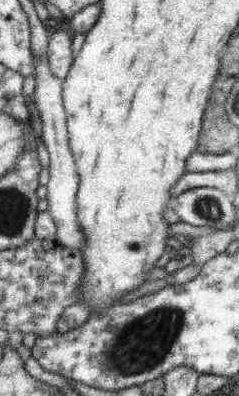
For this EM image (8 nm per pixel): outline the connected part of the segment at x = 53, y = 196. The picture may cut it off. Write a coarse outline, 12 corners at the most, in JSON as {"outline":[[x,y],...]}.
{"outline":[[47,52],[33,58],[33,102],[49,154],[46,211],[66,248],[82,250],[78,173]]}

